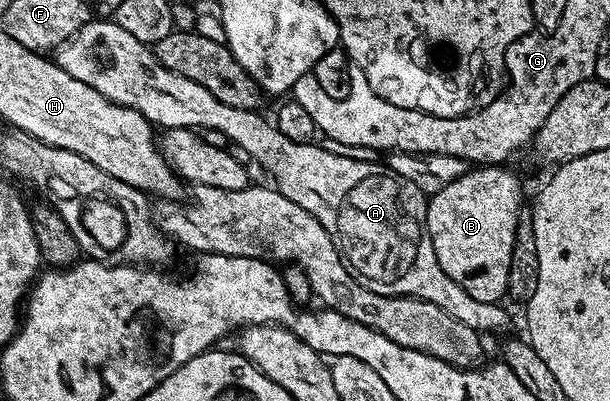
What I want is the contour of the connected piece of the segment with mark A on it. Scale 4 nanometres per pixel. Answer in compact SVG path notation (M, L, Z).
M114 19L87 21L72 38L62 42L54 50L54 60L62 67L62 71L66 71L66 75L74 75L74 79L86 83L86 87L94 87L98 95L110 99L115 105L138 111L153 127L159 127L161 130L185 128L222 131L229 143L237 150L245 149L276 180L273 181L275 188L279 189L282 195L286 195L286 199L310 211L310 215L314 215L314 219L318 219L318 223L326 227L332 245L340 252L343 264L367 285L368 291L387 297L421 297L434 303L434 307L442 307L446 315L454 315L458 323L466 323L466 327L481 335L500 333L511 323L512 317L503 309L503 304L478 303L478 299L470 299L470 295L466 295L466 291L462 291L462 287L458 287L458 283L454 283L454 279L450 279L450 275L442 271L438 255L434 255L434 243L430 243L426 227L428 197L417 185L410 183L410 179L402 179L402 175L388 168L387 164L358 162L331 154L330 151L324 150L320 143L307 145L286 139L286 135L282 135L282 131L278 131L271 120L266 121L259 117L259 112L230 107L230 103L214 99L214 95L210 95L206 87L194 83L194 79L186 79L162 67L155 52L138 39L134 39L130 31L118 27Z

